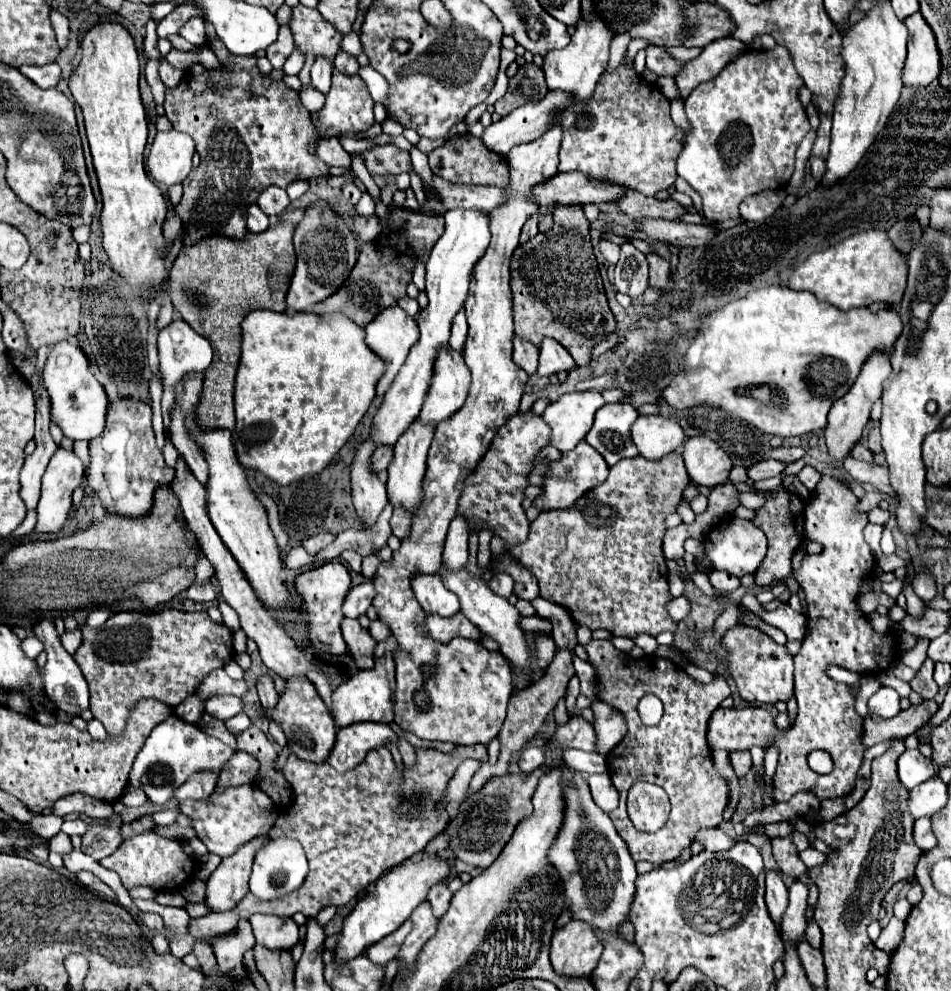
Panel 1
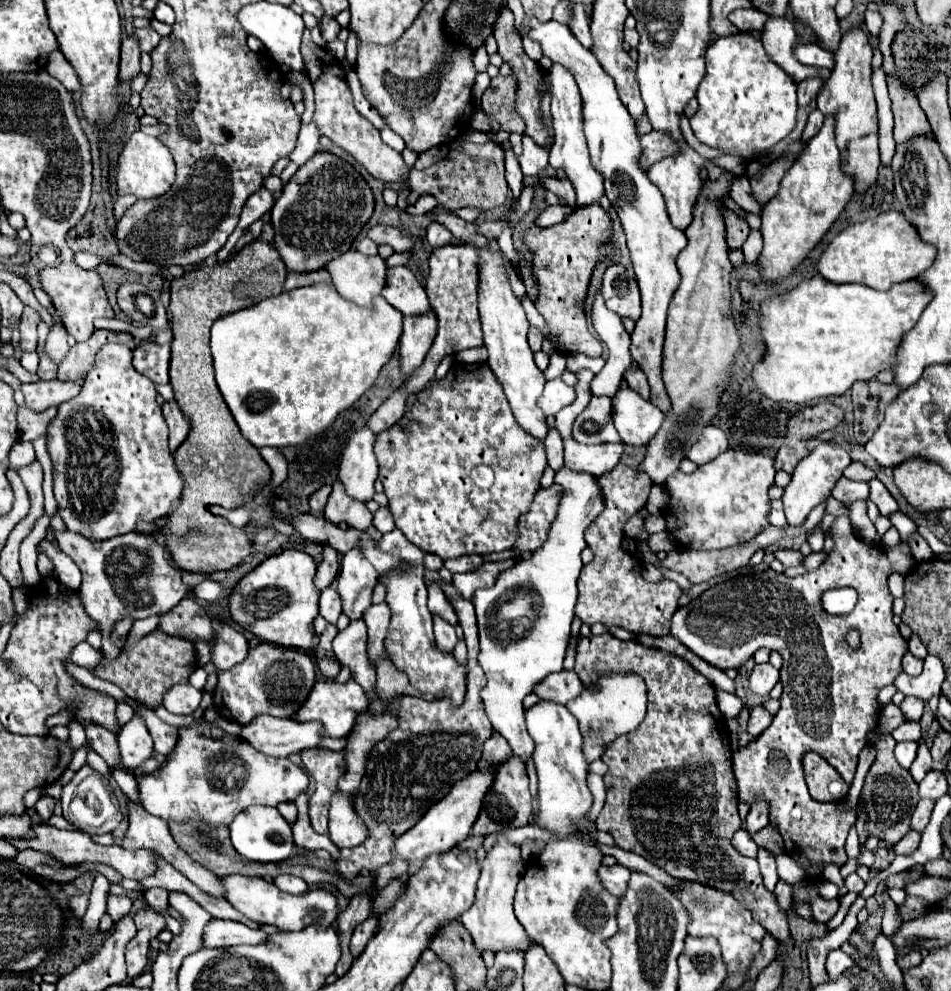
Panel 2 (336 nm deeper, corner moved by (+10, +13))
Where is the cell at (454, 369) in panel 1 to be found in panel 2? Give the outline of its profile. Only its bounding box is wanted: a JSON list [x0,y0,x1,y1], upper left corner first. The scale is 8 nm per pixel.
[382,266,430,316]

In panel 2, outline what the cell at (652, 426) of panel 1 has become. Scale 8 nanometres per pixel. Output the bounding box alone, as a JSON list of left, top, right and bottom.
[612,388,664,446]

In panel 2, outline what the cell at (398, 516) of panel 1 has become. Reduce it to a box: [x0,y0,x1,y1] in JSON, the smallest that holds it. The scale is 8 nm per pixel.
[374,362,548,560]

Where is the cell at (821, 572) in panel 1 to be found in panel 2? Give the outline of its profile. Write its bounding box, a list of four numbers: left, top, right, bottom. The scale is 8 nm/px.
[670,516,916,882]

